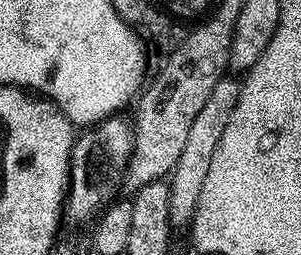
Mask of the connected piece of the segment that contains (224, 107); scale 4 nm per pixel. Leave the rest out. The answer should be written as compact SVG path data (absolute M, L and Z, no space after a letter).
M224 79L213 87L213 95L209 95L205 107L201 107L197 119L193 119L185 147L181 150L181 159L177 159L175 168L169 174L169 219L172 226L185 226L195 215L195 208L201 199L201 187L205 187L205 175L209 175L209 162L213 160L213 151L217 151L217 143L221 143L221 135L225 135L225 127L229 127L229 115L233 115L233 107L237 107L240 82Z

